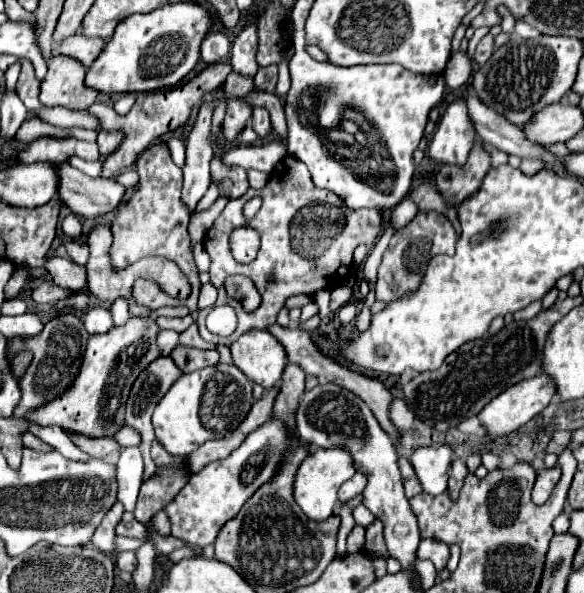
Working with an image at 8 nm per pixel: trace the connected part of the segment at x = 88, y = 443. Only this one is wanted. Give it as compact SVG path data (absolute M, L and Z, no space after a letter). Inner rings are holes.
M64 430L64 432L70 436L70 440L82 452L90 454L92 458L104 458L104 456L108 456L108 454L118 450L118 444L112 438L106 438L106 436L94 438L94 436L86 436L86 434L80 434L80 432L70 432L70 430Z

